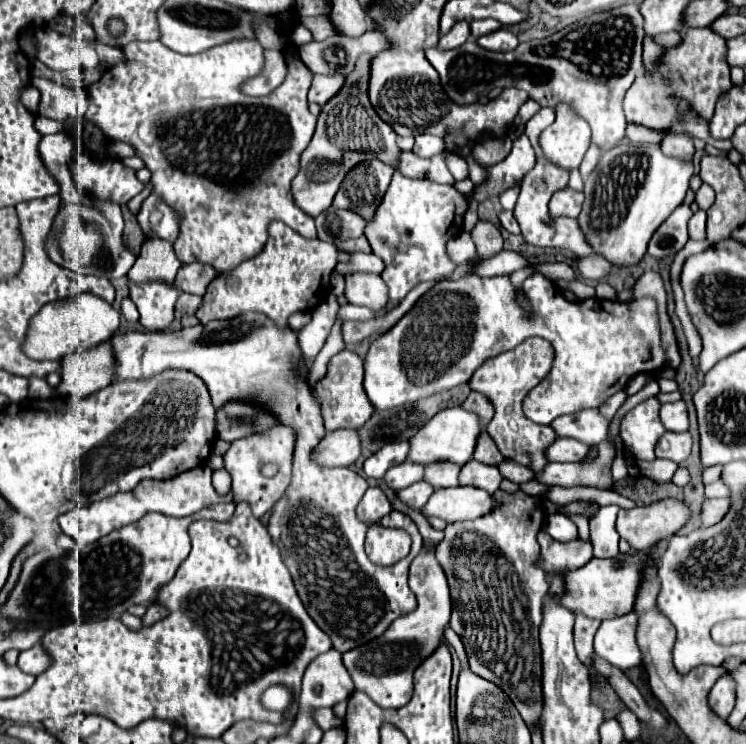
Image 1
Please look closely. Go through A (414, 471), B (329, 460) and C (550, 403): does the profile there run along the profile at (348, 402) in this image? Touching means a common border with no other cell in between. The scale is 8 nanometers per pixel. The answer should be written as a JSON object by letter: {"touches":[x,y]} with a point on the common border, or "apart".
{"A":"apart","B":{"touches":[342,428]},"C":{"touches":[364,388]}}

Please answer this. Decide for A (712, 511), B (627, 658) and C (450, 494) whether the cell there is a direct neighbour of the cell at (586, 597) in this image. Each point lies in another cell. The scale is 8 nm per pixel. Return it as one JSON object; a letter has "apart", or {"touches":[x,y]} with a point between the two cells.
{"A":"apart","B":{"touches":[616,616]},"C":"apart"}

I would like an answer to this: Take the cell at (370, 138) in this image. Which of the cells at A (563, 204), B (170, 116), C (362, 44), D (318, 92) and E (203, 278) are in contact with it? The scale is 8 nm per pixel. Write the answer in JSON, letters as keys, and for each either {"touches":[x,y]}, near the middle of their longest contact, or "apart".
{"A":"apart","B":{"touches":[298,172]},"C":{"touches":[357,61]},"D":{"touches":[335,94]},"E":"apart"}

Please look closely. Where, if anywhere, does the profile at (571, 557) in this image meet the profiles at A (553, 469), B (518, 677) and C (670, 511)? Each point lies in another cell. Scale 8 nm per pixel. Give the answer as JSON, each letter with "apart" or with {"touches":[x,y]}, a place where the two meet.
{"A":"apart","B":{"touches":[538,554]},"C":"apart"}

